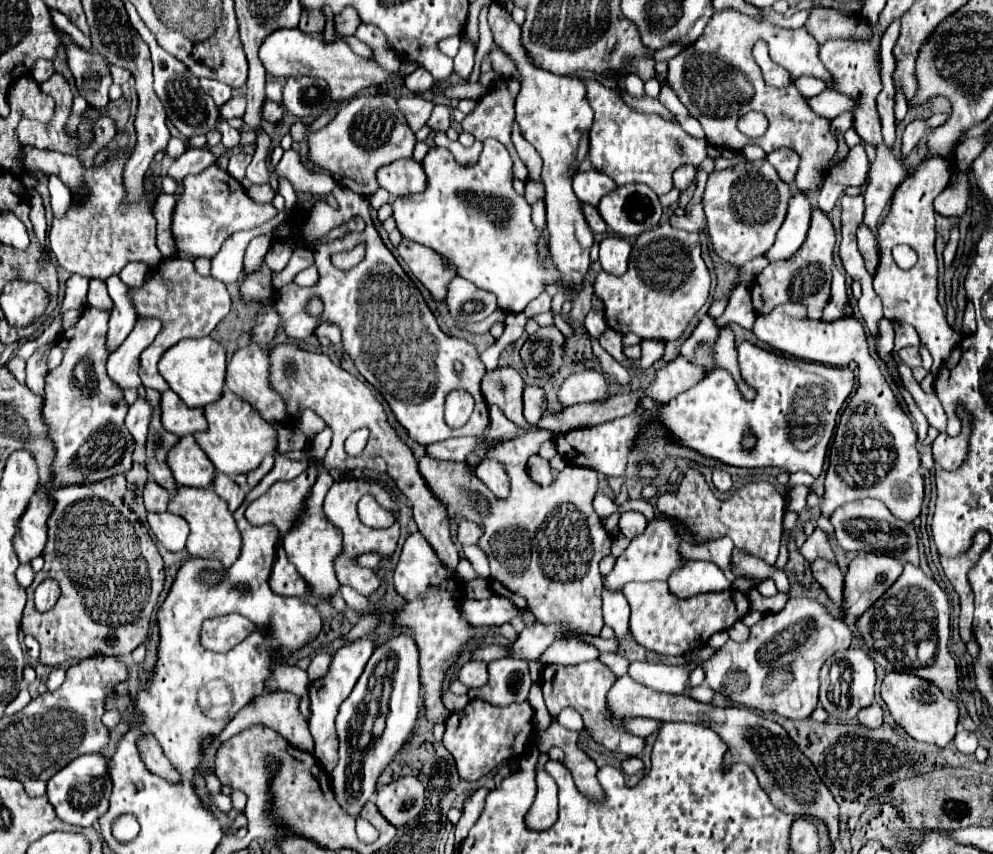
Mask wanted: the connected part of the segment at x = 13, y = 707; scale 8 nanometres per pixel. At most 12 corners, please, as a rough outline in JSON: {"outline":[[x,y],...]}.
{"outline":[[21,689],[16,699],[6,707],[6,715],[18,713],[28,701],[28,689]]}

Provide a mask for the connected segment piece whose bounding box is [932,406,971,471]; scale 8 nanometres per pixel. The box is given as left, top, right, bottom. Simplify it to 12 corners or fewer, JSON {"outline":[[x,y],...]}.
{"outline":[[962,406],[962,433],[940,433],[932,443],[934,461],[956,469],[964,461],[970,416]]}

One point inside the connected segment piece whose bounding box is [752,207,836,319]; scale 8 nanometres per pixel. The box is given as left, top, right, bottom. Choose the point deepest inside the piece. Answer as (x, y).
(806, 277)

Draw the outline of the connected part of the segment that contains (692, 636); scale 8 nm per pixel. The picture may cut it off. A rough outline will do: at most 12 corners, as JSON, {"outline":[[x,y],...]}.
{"outline":[[664,581],[628,583],[630,633],[676,657],[750,609],[738,589],[680,599]]}

